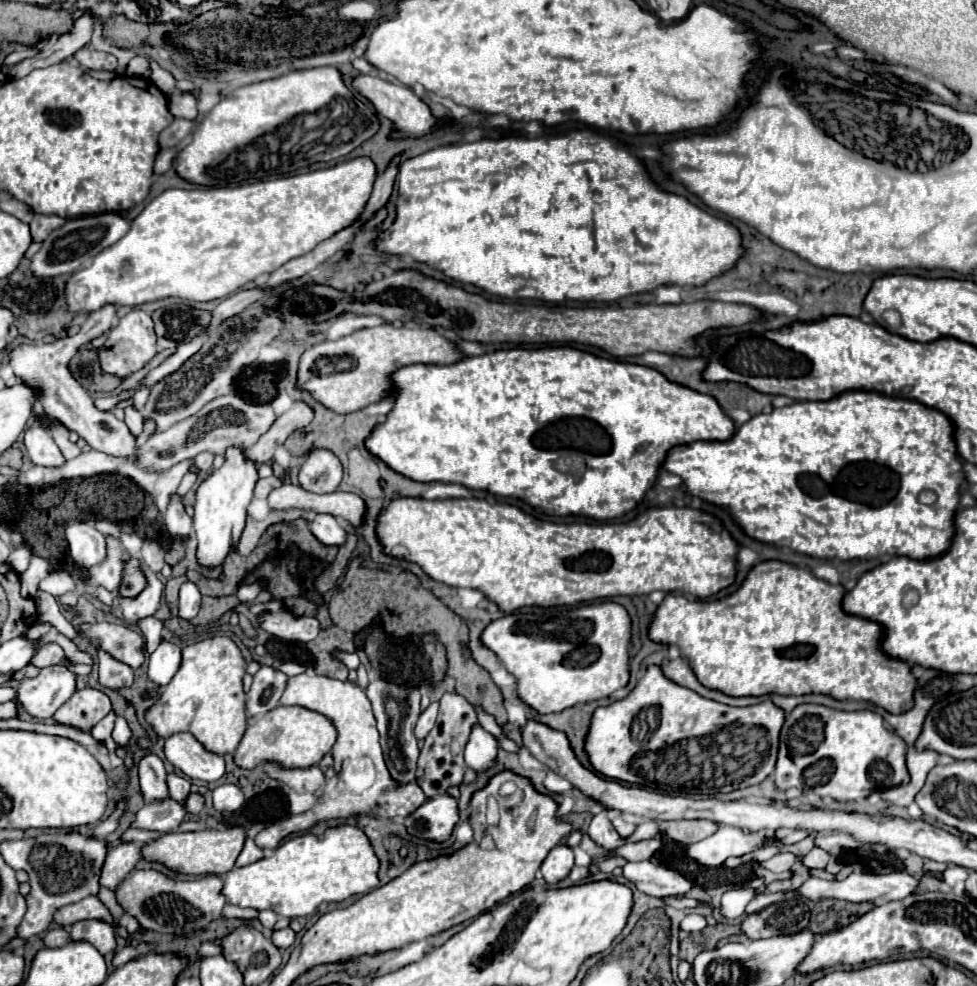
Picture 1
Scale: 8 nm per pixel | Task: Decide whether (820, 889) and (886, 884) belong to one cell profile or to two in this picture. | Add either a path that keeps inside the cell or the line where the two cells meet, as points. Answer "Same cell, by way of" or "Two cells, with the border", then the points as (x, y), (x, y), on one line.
Same cell, by way of (853, 892)

